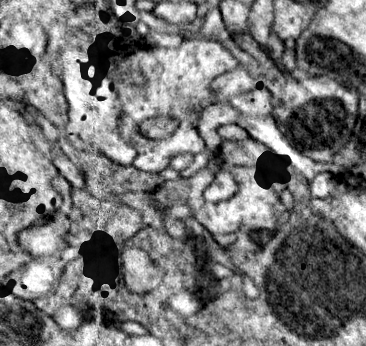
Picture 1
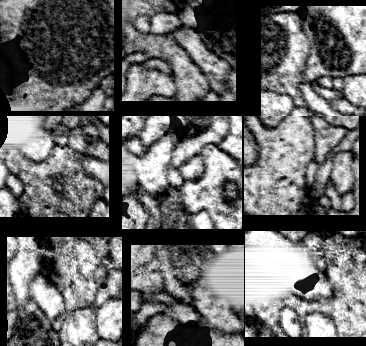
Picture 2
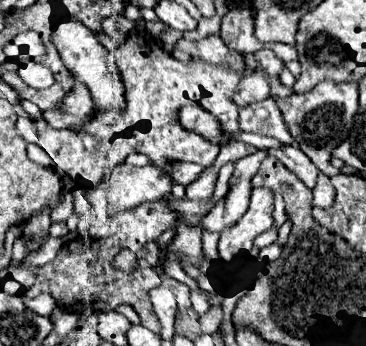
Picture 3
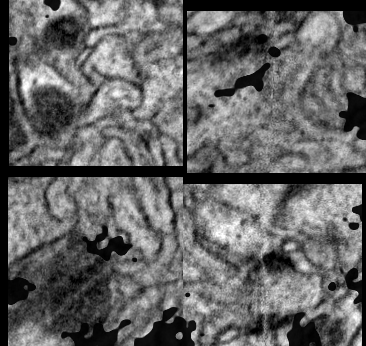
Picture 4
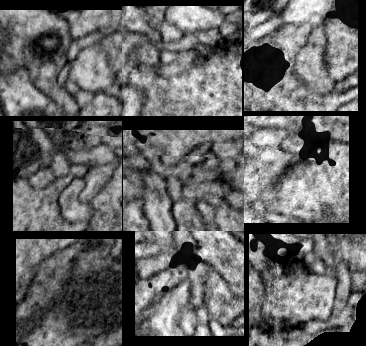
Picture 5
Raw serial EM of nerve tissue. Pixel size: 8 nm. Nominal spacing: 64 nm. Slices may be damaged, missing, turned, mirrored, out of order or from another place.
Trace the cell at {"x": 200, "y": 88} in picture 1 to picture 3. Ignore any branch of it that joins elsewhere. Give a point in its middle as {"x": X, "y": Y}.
{"x": 153, "y": 84}

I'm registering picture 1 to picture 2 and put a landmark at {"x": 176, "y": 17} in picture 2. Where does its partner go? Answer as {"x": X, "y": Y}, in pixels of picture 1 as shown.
{"x": 324, "y": 177}

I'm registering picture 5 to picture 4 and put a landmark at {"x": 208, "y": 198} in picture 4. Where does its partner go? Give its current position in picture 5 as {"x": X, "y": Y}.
{"x": 223, "y": 205}

